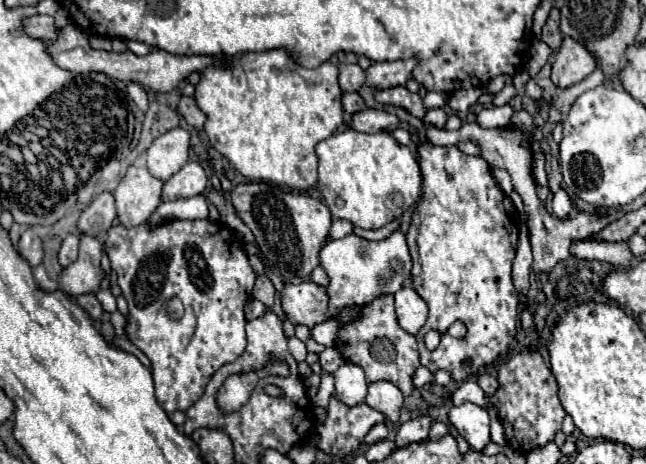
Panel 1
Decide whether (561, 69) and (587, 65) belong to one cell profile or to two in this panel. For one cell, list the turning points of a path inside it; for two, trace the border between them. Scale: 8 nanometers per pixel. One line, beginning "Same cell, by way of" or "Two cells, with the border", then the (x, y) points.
Same cell, by way of (571, 67)

